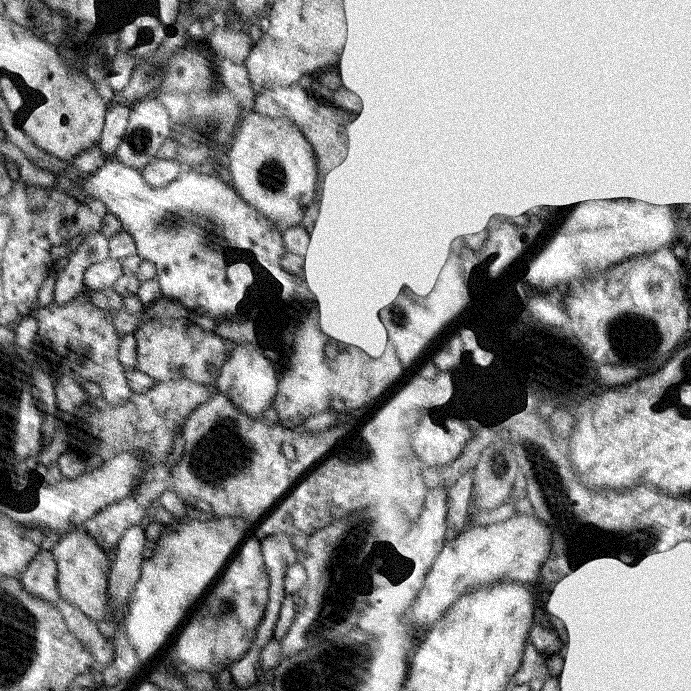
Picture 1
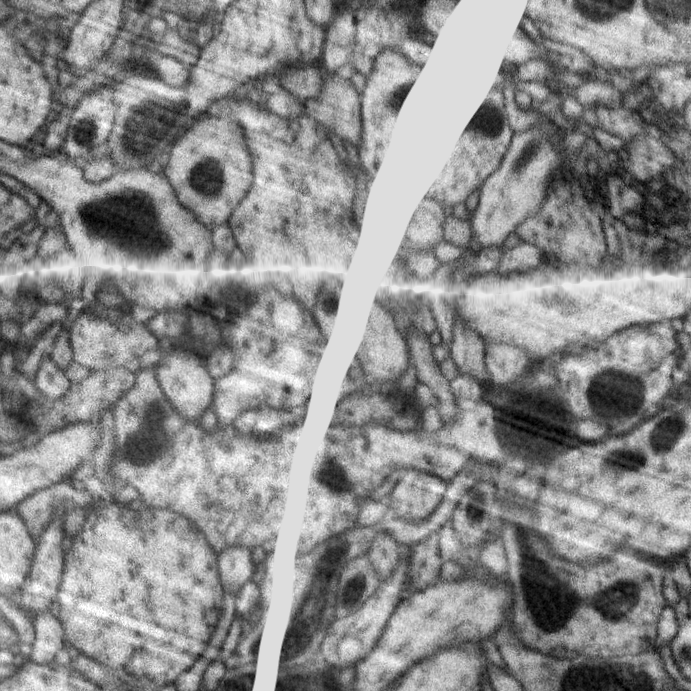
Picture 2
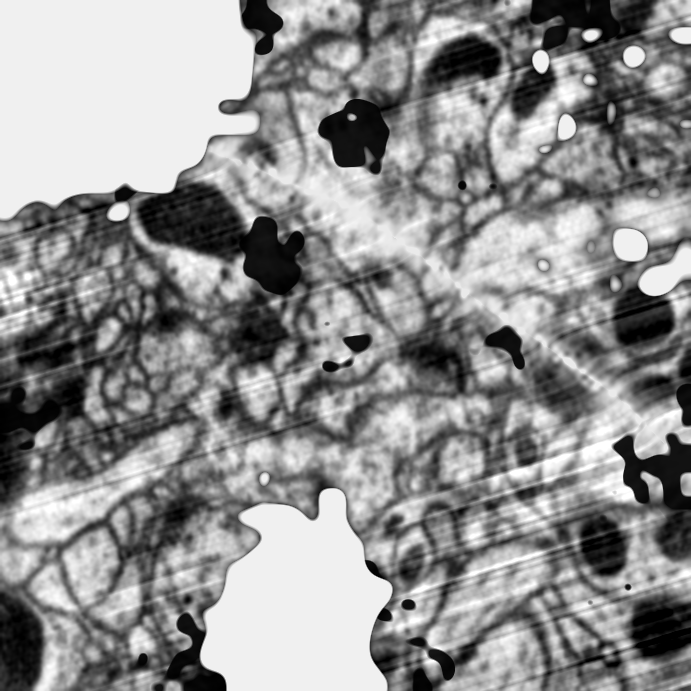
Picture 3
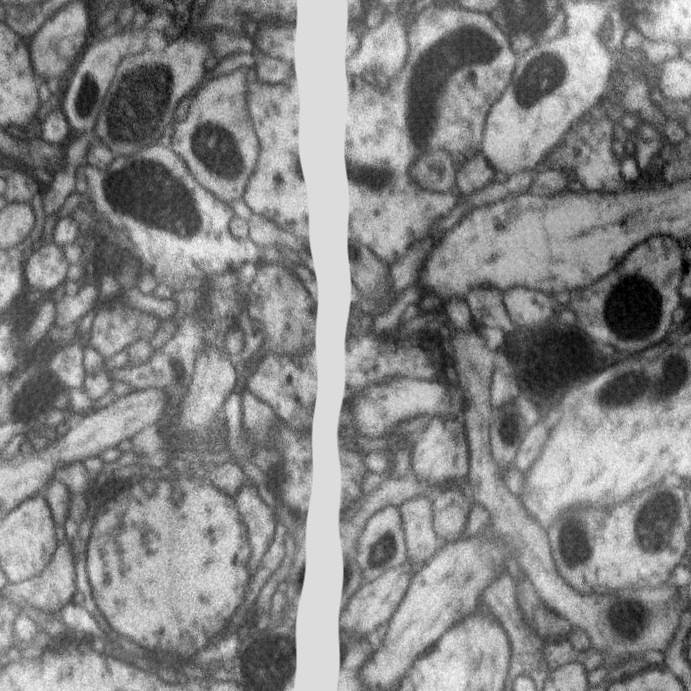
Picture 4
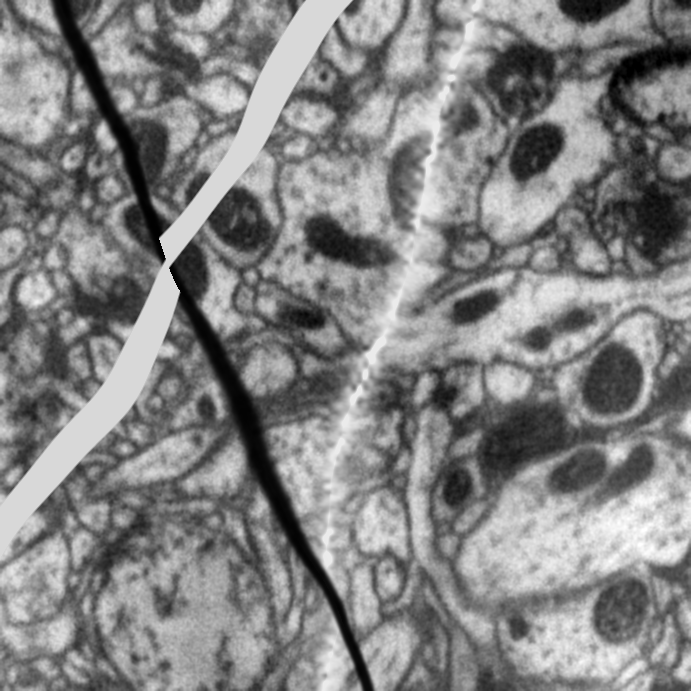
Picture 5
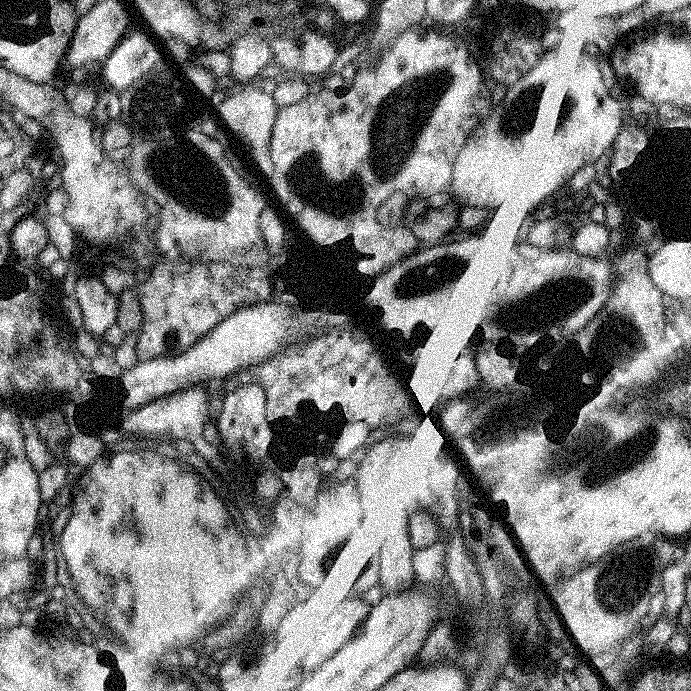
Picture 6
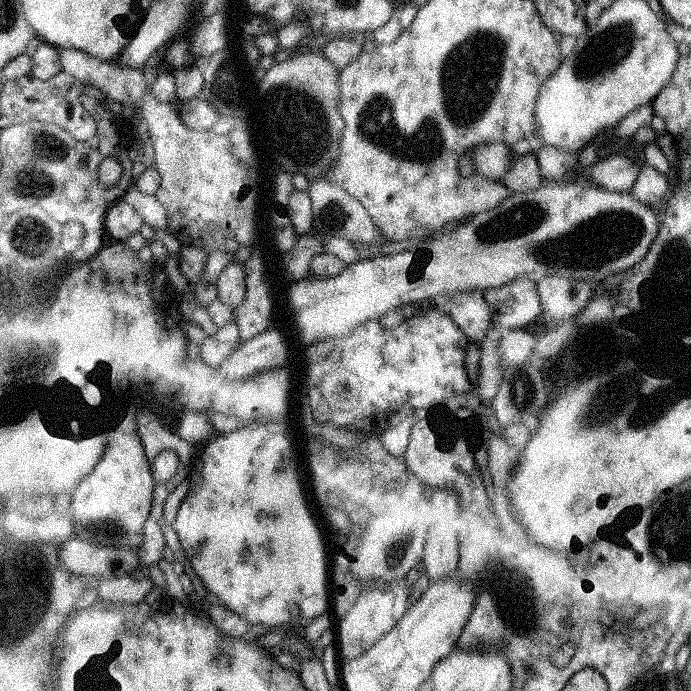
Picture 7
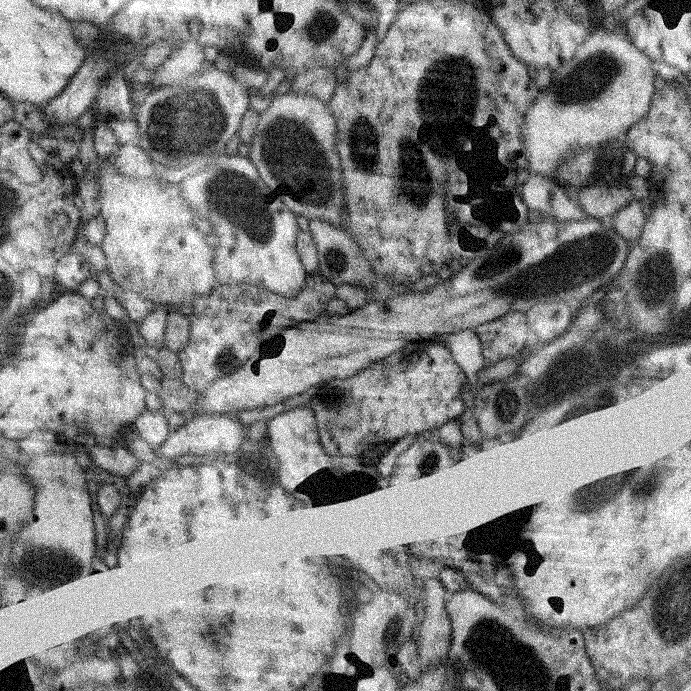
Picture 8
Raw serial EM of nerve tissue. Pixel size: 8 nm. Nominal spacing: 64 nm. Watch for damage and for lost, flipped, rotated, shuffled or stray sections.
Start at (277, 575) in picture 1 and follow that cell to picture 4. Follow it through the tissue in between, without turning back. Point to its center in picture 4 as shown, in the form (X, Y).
(263, 528)

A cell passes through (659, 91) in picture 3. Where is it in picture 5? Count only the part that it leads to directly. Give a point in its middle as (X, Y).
(677, 164)

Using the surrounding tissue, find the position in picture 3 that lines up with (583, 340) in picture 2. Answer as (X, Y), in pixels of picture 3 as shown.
(596, 272)

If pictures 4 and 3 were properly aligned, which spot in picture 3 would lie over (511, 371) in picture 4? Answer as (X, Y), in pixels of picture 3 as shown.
(530, 385)

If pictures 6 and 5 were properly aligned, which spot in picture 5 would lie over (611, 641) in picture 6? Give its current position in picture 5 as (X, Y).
(611, 677)

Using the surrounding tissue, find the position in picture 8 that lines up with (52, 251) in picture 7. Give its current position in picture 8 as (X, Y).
(8, 301)

